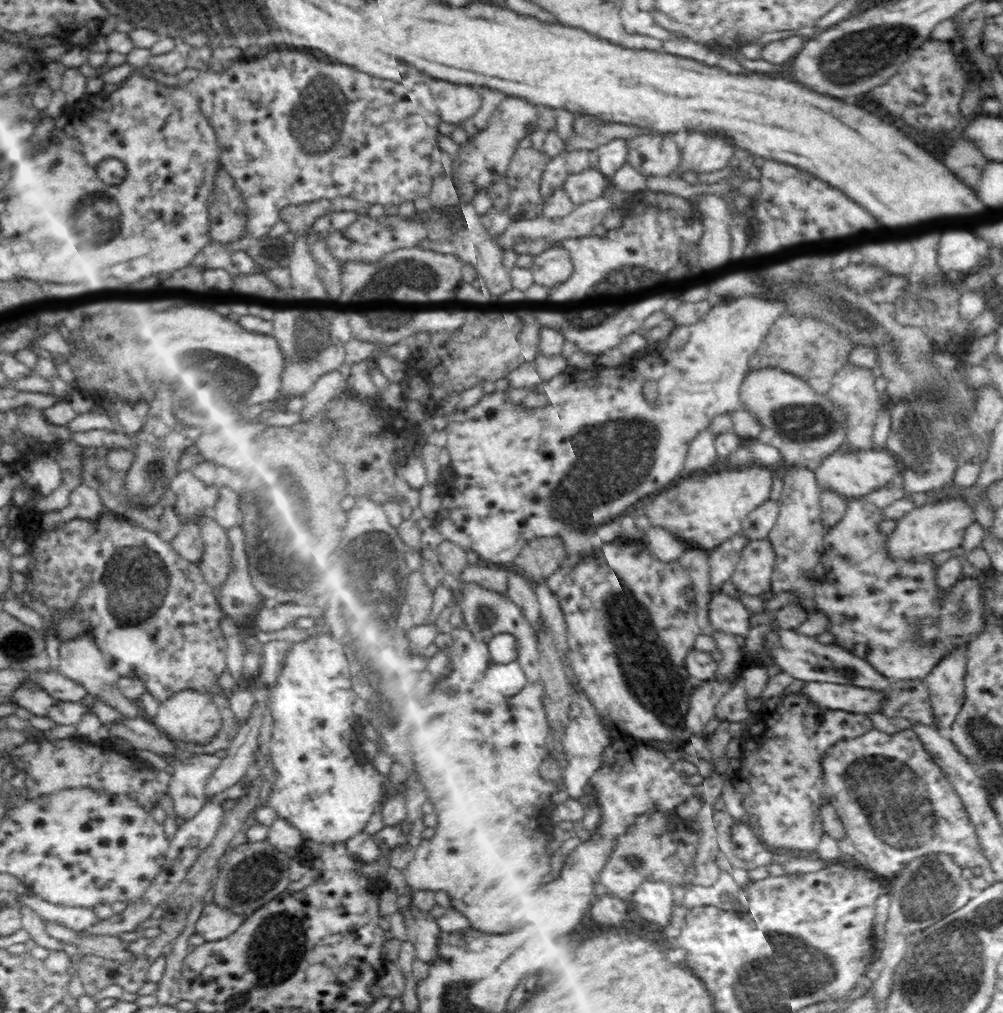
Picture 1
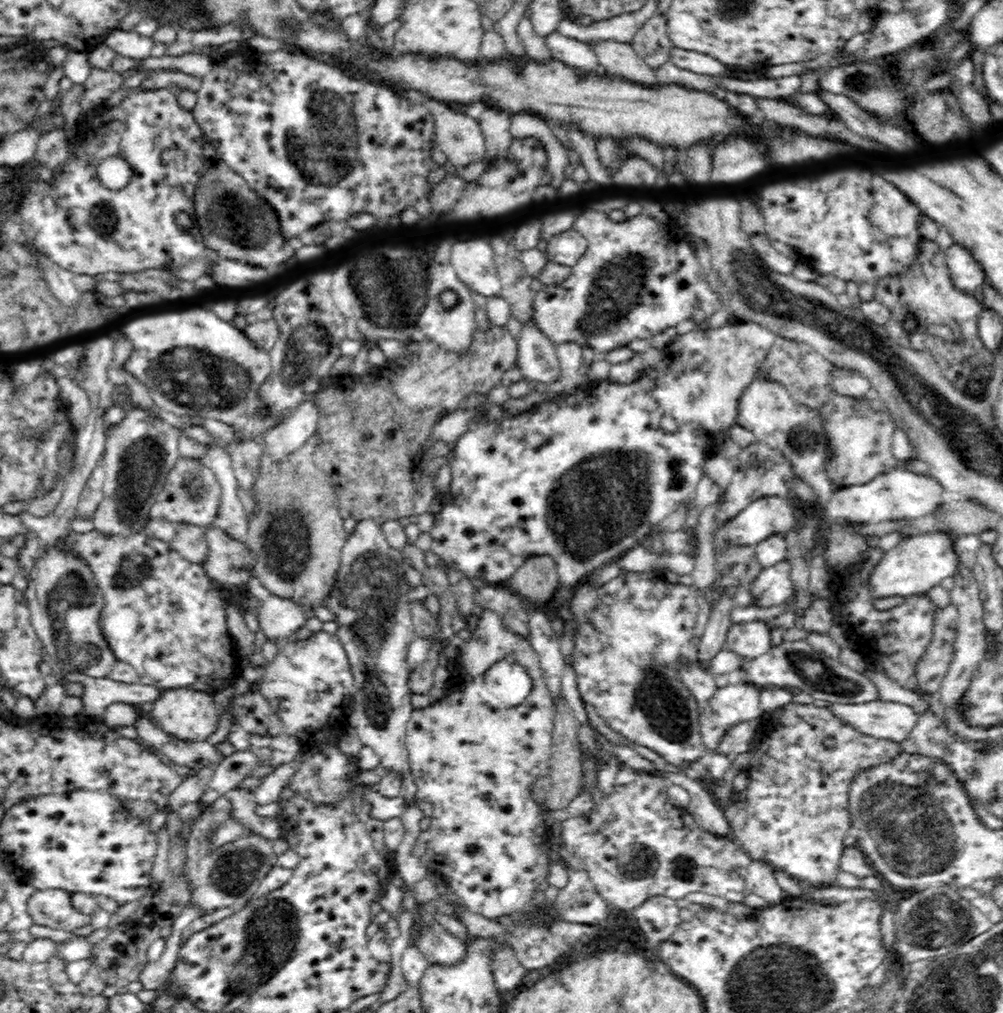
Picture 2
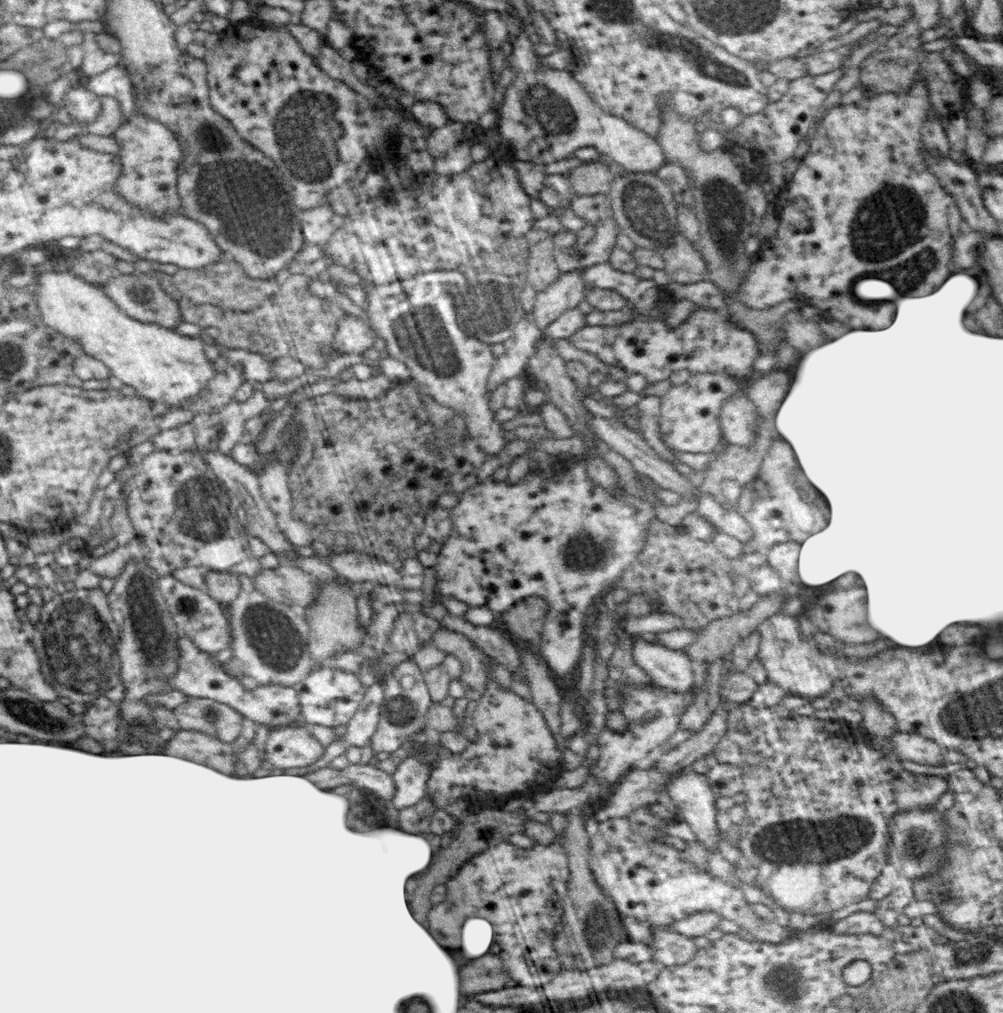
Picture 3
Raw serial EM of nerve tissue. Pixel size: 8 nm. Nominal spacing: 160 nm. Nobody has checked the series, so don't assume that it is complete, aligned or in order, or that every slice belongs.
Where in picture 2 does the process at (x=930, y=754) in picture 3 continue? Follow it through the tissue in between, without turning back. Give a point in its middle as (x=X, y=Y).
(x=895, y=721)

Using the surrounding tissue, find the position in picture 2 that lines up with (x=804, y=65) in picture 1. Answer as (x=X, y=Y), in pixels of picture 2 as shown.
(x=817, y=90)

